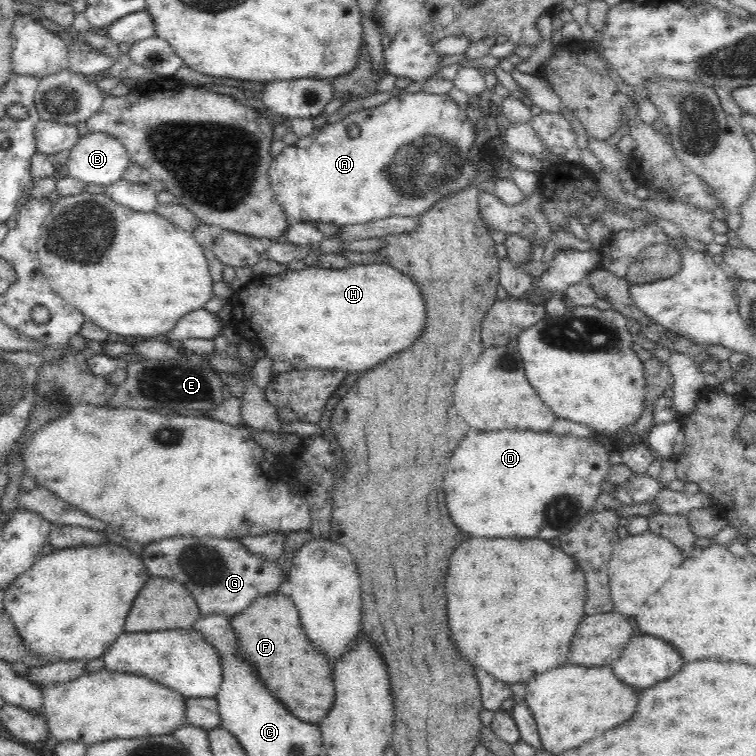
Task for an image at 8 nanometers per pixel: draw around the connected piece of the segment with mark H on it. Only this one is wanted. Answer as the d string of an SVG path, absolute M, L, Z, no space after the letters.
M373 263L366 265L357 265L354 267L346 267L338 270L325 269L316 267L315 265L308 265L302 270L288 270L284 274L278 276L266 276L266 275L253 275L246 283L242 283L240 288L230 287L234 290L234 296L230 298L230 301L225 309L225 321L228 326L240 336L240 339L245 339L252 345L260 345L266 356L274 361L289 362L293 368L320 368L322 370L344 370L346 372L358 372L360 370L368 370L376 364L380 364L382 360L386 360L388 356L392 354L398 354L400 350L408 348L420 334L422 334L422 328L424 328L424 316L426 316L426 310L424 310L424 300L420 296L420 290L416 282L412 281L412 278L405 276L404 273L400 273L398 269L384 265L384 263Z

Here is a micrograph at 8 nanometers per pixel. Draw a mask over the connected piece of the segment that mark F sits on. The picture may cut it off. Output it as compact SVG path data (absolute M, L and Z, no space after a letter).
M268 593L253 599L244 612L230 620L230 624L238 636L240 656L252 664L268 690L294 717L315 725L320 722L334 704L332 668L308 642L300 626L298 609L288 593Z

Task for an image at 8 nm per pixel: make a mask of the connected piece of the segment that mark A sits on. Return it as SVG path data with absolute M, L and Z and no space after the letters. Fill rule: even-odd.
M417 88L414 90L401 90L400 94L388 100L377 107L369 109L359 109L351 112L348 116L342 118L338 122L318 127L313 133L306 137L300 137L298 142L292 146L284 148L282 154L274 157L270 163L270 185L275 194L275 202L283 209L284 215L288 218L288 225L292 225L301 221L306 223L323 222L328 224L336 224L337 226L347 226L354 224L363 224L370 220L381 220L390 216L412 216L418 217L420 214L427 212L440 198L448 196L448 194L459 192L473 184L475 178L480 175L478 172L478 164L472 164L469 153L475 152L473 147L476 134L474 134L474 126L466 119L463 107L460 107L452 98L446 94L427 94L421 92ZM351 125L358 126L359 136L352 138L348 135L348 128Z

